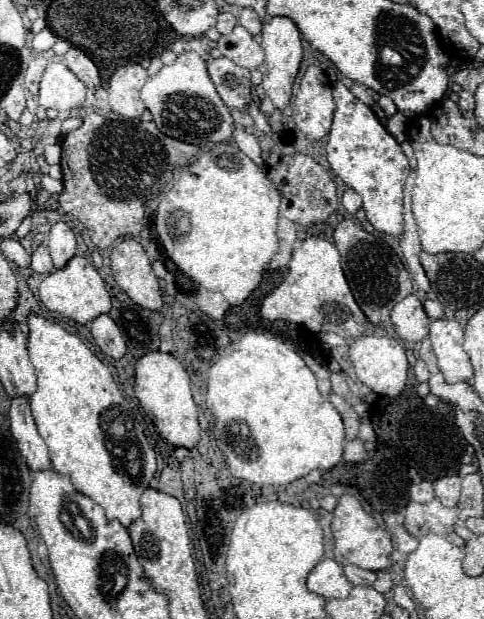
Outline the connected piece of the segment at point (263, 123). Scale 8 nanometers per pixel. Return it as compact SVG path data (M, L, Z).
M251 104L251 106L249 106L249 108L246 109L246 110L249 111L249 113L251 113L250 116L253 118L255 126L260 131L262 131L263 133L265 133L267 135L272 135L273 134L267 119L259 111L259 109L257 109L256 105Z

